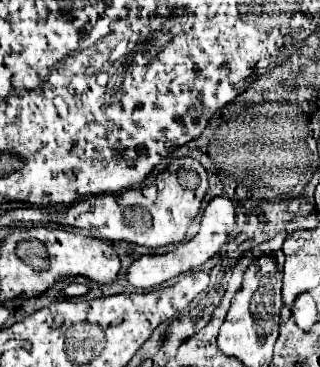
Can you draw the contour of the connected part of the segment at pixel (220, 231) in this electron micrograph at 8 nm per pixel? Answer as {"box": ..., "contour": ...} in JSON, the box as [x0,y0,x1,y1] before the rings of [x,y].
{"box":[126,197,234,289],"contour":[[[212,197],[202,213],[202,223],[200,223],[200,231],[196,237],[192,237],[188,243],[178,243],[174,247],[174,251],[162,253],[162,255],[140,255],[138,259],[134,259],[126,271],[126,281],[134,287],[140,289],[148,289],[156,285],[160,285],[165,281],[178,277],[186,272],[198,268],[208,257],[212,257],[222,243],[226,241],[228,233],[232,231],[230,227],[234,227],[234,203],[228,197]]]}

